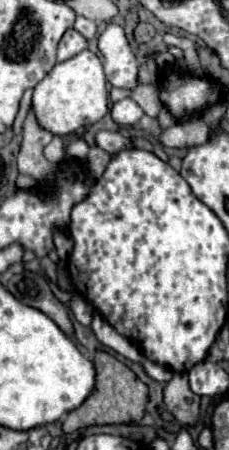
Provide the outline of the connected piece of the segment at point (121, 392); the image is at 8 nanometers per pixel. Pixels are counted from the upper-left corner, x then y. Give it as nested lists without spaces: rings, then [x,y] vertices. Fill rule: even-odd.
[[[99,350],[93,358],[97,368],[97,382],[93,394],[73,412],[69,412],[67,420],[63,422],[63,432],[71,434],[83,430],[87,426],[101,426],[101,424],[139,424],[145,416],[145,408],[149,404],[149,388],[141,382],[131,368],[119,362],[113,354]]]

